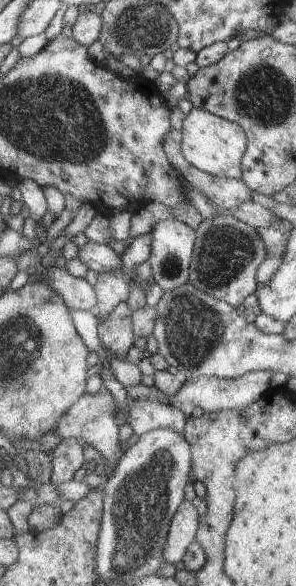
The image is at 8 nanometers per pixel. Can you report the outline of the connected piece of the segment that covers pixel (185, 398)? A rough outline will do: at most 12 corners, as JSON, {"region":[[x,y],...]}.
{"region":[[271,373],[185,378],[163,402],[190,415],[240,411],[268,389]]}

